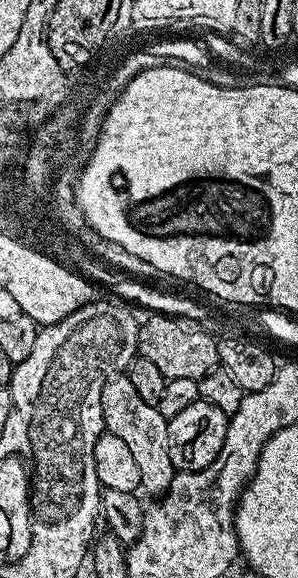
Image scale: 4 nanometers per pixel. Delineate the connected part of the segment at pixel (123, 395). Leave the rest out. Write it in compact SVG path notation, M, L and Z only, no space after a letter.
M114 375L103 387L101 406L105 428L113 433L135 455L135 463L139 466L139 479L144 492L164 494L173 481L174 468L171 463L171 451L167 447L168 420L160 413L155 405L147 403L135 391L131 379L127 375Z

